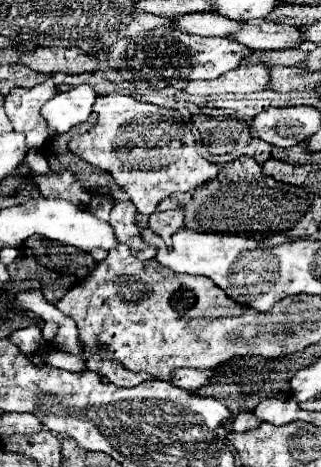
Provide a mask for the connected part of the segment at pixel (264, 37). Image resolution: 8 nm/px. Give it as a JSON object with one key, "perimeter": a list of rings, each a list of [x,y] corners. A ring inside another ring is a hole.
{"perimeter":[[[254,21],[252,27],[248,25],[238,33],[234,33],[232,37],[254,51],[298,49],[304,43],[300,27],[272,23],[272,21]]]}

